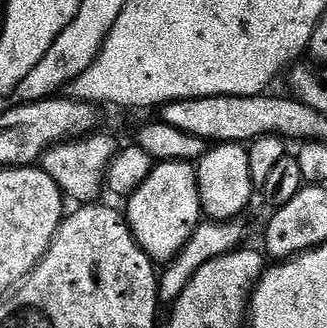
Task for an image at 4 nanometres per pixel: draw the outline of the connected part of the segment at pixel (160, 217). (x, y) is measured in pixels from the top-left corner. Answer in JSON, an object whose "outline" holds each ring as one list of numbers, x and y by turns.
{"outline":[[159,161,147,180,152,180,152,252,170,250,171,255,179,254,204,218,198,191,197,169,189,161]]}

